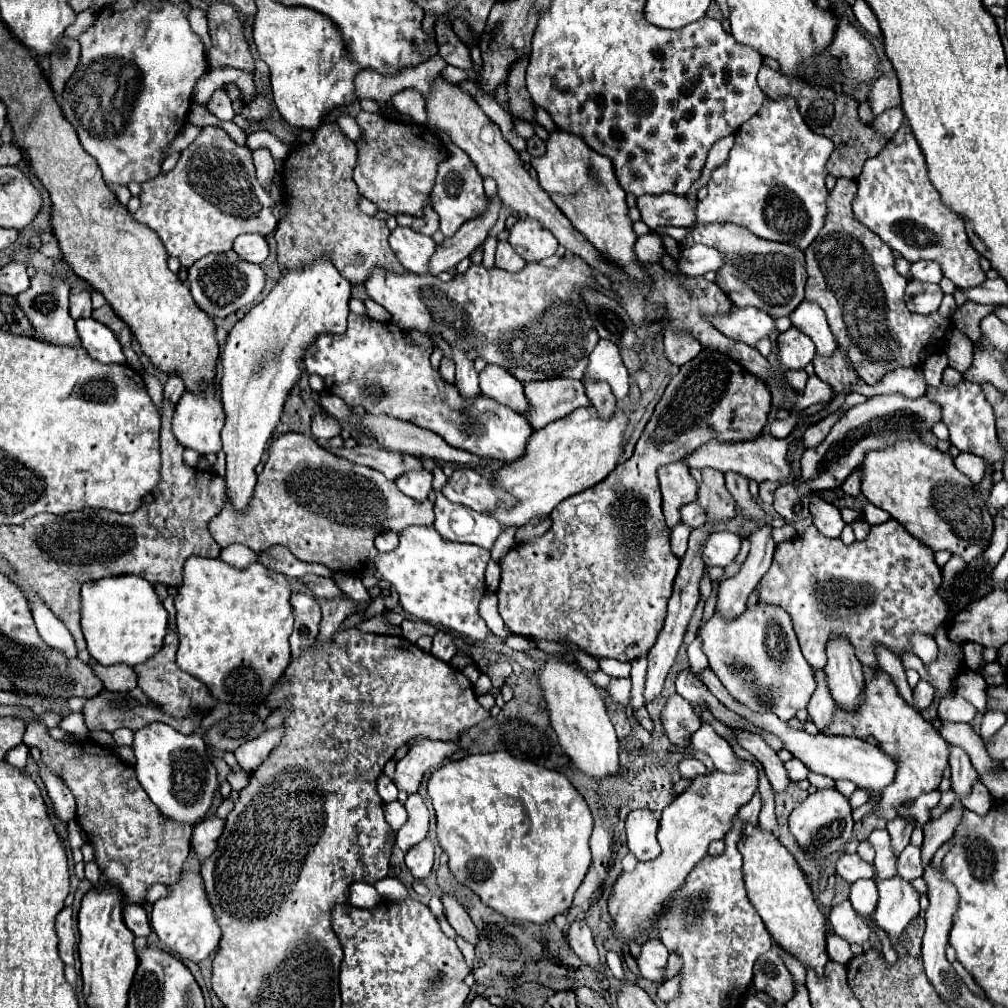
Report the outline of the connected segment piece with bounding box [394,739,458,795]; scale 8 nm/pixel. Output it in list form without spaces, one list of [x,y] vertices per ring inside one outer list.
[[[426,739],[424,743],[416,743],[396,765],[396,787],[400,791],[406,791],[408,795],[418,793],[418,785],[424,777],[424,771],[428,771],[430,767],[440,767],[440,763],[444,763],[456,749],[458,743],[454,741]]]

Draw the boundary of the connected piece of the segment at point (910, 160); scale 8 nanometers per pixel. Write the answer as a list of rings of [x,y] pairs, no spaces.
[[[906,133],[900,145],[888,141],[876,157],[864,163],[864,171],[856,181],[858,193],[852,201],[854,215],[890,249],[898,251],[910,263],[938,263],[944,277],[958,289],[976,287],[986,281],[986,275],[980,269],[980,255],[970,245],[962,219],[942,205],[938,191],[928,181],[924,155],[912,133]]]

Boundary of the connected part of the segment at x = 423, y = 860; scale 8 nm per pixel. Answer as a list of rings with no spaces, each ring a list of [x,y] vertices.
[[[428,839],[420,841],[406,853],[406,867],[416,879],[426,879],[434,865],[434,847]]]

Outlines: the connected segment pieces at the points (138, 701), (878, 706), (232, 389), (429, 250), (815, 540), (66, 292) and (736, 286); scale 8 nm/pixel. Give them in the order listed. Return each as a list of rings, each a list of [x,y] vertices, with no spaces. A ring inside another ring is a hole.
[[[138,687],[132,689],[132,691],[126,691],[126,693],[102,691],[102,693],[98,693],[96,697],[88,699],[88,703],[84,705],[82,713],[84,713],[84,719],[86,719],[86,727],[88,727],[88,729],[104,729],[104,731],[110,731],[110,733],[112,733],[114,729],[118,729],[118,727],[128,727],[128,729],[132,729],[132,731],[138,731],[138,729],[142,729],[144,725],[154,723],[154,721],[164,721],[164,723],[176,727],[180,733],[186,733],[186,735],[188,735],[188,733],[194,733],[194,731],[198,729],[198,721],[192,719],[192,717],[178,721],[178,719],[172,719],[172,717],[168,717],[168,715],[162,715]]]
[[[870,669],[868,673],[870,675],[866,677],[866,695],[862,695],[862,707],[858,707],[858,711],[838,711],[836,707],[830,727],[826,727],[826,731],[822,733],[864,739],[874,737],[880,743],[880,749],[898,761],[896,779],[880,793],[880,803],[876,809],[878,817],[892,821],[898,817],[898,805],[914,801],[920,793],[938,789],[942,773],[948,767],[948,743],[940,737],[932,723],[926,723],[916,709],[908,707],[888,673],[884,673],[882,669]]]
[[[322,257],[312,261],[306,267],[284,271],[282,279],[274,285],[274,289],[266,295],[266,299],[258,305],[254,305],[242,321],[238,321],[228,337],[226,345],[222,349],[220,361],[222,361],[222,379],[220,379],[220,391],[222,391],[222,403],[226,411],[226,425],[222,429],[222,449],[226,453],[226,487],[228,487],[228,499],[238,511],[244,511],[254,485],[256,485],[256,473],[254,467],[260,463],[272,433],[276,431],[276,425],[280,421],[284,403],[294,389],[294,385],[300,381],[300,363],[302,353],[310,345],[314,345],[314,339],[322,333],[344,333],[346,331],[346,317],[348,317],[348,301],[350,301],[350,283],[344,279],[330,259]]]
[[[396,227],[390,235],[390,247],[396,253],[398,261],[416,275],[430,275],[430,257],[436,251],[432,237],[416,233],[408,227]]]
[[[888,519],[886,523],[872,525],[866,539],[848,547],[842,545],[840,539],[824,539],[814,527],[808,527],[796,539],[776,545],[772,567],[758,587],[760,601],[780,605],[790,613],[806,661],[814,669],[820,669],[826,665],[826,641],[834,635],[846,635],[854,645],[860,663],[868,667],[878,667],[874,657],[876,645],[886,645],[898,655],[902,651],[910,651],[910,633],[920,631],[934,635],[934,629],[948,617],[948,605],[936,593],[940,583],[942,575],[934,561],[934,549],[910,535],[896,519]],[[842,585],[850,585],[850,599],[842,599]]]
[[[36,271],[36,275],[30,279],[28,291],[20,293],[16,297],[20,309],[26,313],[30,323],[36,327],[36,333],[56,345],[78,345],[78,333],[74,327],[74,319],[68,313],[68,297],[70,297],[70,283],[60,273],[46,273]]]
[[[698,223],[692,227],[688,237],[680,241],[680,247],[692,243],[714,247],[726,255],[726,265],[718,271],[716,283],[736,307],[754,305],[776,319],[790,315],[804,301],[806,263],[802,249],[788,243],[760,239],[734,223]]]

